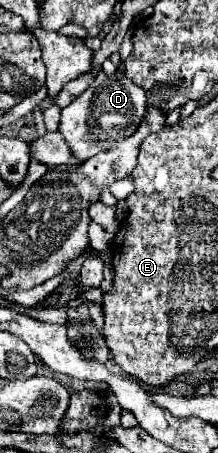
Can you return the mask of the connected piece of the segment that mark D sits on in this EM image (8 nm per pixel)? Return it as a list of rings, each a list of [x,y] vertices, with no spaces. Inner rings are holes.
[[[101,69],[95,75],[93,83],[79,97],[75,97],[75,101],[71,101],[65,109],[61,109],[59,131],[63,133],[73,155],[83,163],[89,157],[111,149],[111,145],[115,145],[123,137],[135,133],[139,121],[143,121],[145,109],[147,109],[147,99],[145,91],[139,85],[135,85],[119,71],[107,75]]]

